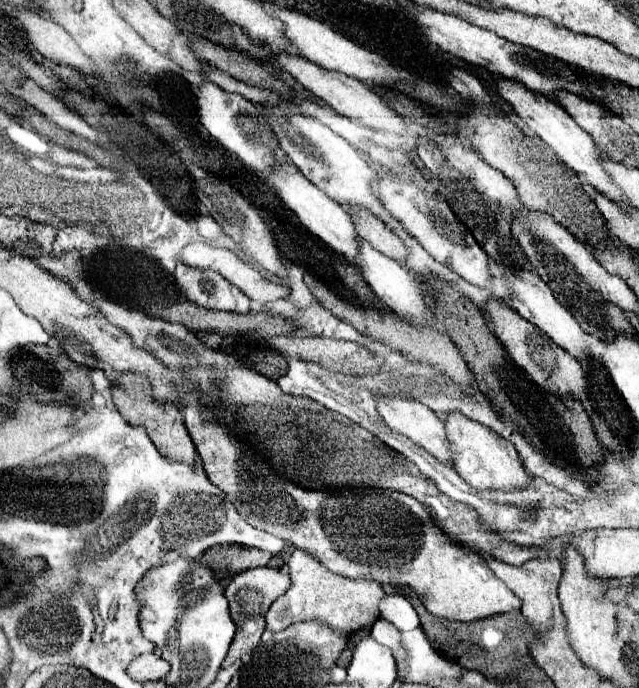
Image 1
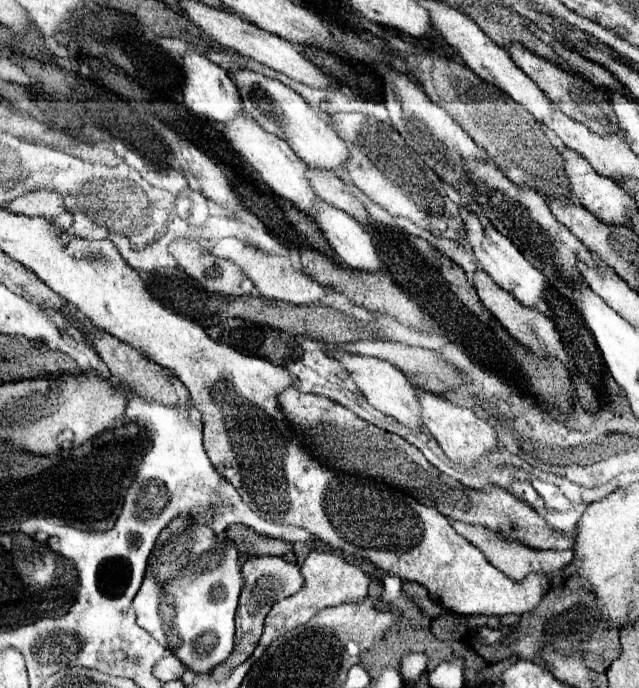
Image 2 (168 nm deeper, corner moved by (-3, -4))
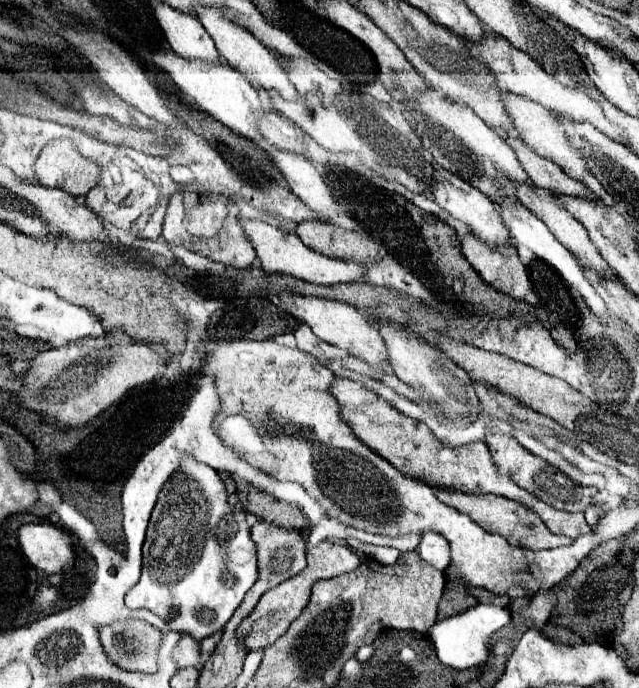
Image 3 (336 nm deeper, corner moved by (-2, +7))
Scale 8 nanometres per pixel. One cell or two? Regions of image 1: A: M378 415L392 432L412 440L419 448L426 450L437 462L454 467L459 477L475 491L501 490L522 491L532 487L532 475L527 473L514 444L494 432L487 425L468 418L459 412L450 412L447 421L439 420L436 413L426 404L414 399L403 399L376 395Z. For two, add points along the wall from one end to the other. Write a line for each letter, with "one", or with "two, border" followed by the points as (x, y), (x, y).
A: two, border (444, 422), (445, 434), (453, 452), (453, 466)

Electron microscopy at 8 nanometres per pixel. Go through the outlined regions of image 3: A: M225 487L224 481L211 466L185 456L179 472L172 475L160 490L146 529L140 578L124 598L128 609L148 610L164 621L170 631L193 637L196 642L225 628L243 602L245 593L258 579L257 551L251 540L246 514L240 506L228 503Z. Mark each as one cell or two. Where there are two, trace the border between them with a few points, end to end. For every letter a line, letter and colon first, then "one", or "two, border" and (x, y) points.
A: one

